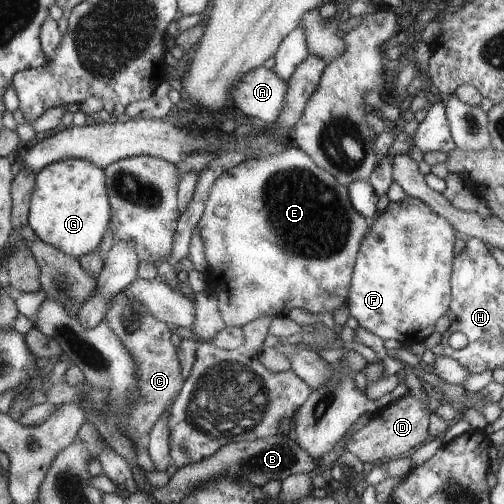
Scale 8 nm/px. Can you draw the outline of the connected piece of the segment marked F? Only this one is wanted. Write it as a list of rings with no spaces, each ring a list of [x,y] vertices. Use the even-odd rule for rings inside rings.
[[[413,197],[404,198],[401,202],[390,201],[388,207],[372,222],[370,230],[365,235],[363,242],[360,244],[358,257],[355,263],[354,275],[351,277],[350,299],[347,301],[350,316],[358,321],[362,329],[368,330],[372,335],[378,336],[382,341],[391,339],[392,343],[396,340],[403,346],[408,344],[418,344],[423,342],[424,338],[428,338],[434,332],[434,324],[440,316],[444,316],[448,312],[450,305],[450,274],[452,273],[452,262],[454,261],[454,242],[456,242],[455,228],[451,222],[435,213],[430,206],[423,201]]]

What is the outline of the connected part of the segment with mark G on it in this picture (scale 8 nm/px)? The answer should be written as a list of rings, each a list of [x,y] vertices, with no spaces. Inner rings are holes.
[[[63,159],[35,175],[29,207],[29,226],[41,242],[80,258],[95,251],[111,222],[111,204],[105,172],[83,159]]]

